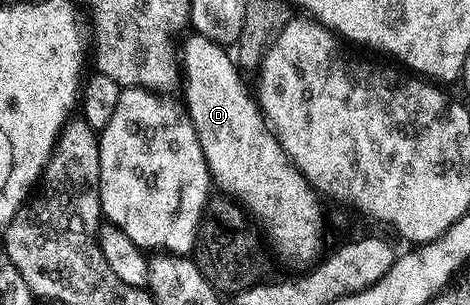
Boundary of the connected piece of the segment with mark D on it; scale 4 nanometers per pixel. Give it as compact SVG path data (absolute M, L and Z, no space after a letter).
M192 35L187 43L185 40L184 50L182 57L184 60L184 89L186 85L186 101L184 100L184 108L187 113L190 114L190 122L194 124L194 130L196 135L200 139L200 147L204 151L204 159L206 160L206 165L210 168L210 180L219 190L230 189L230 194L237 193L237 197L241 200L246 201L246 204L250 205L252 209L255 209L258 215L257 224L260 226L261 232L264 234L266 232L266 237L270 240L270 245L274 248L274 253L282 261L287 261L287 266L290 267L310 267L315 264L318 260L318 252L320 251L320 233L324 229L324 223L322 223L322 201L323 198L320 196L318 190L314 189L313 186L306 182L306 176L303 175L301 171L297 169L294 165L287 165L286 161L283 160L282 153L279 153L278 145L275 145L273 138L275 135L266 133L266 129L263 128L262 121L266 118L266 114L263 113L261 105L258 104L255 94L252 92L248 86L242 82L242 77L240 74L239 66L236 64L235 58L230 57L223 46L218 45L216 42L212 42L207 38L199 35Z

